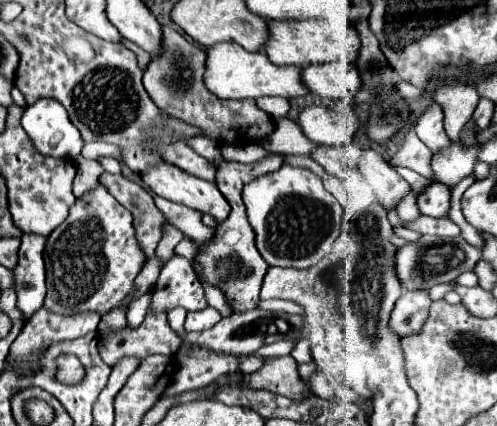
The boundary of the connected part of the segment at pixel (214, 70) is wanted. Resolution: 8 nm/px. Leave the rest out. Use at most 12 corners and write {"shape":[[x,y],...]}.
{"shape":[[237,44],[207,50],[217,98],[305,96],[297,66]]}

